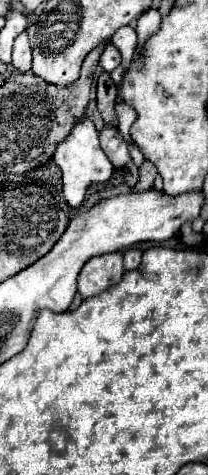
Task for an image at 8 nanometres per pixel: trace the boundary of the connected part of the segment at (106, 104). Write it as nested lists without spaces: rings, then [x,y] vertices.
[[[101,72],[99,80],[97,80],[97,108],[101,112],[105,125],[118,127],[118,118],[113,112],[115,98],[117,98],[117,88],[115,88],[109,72]]]

